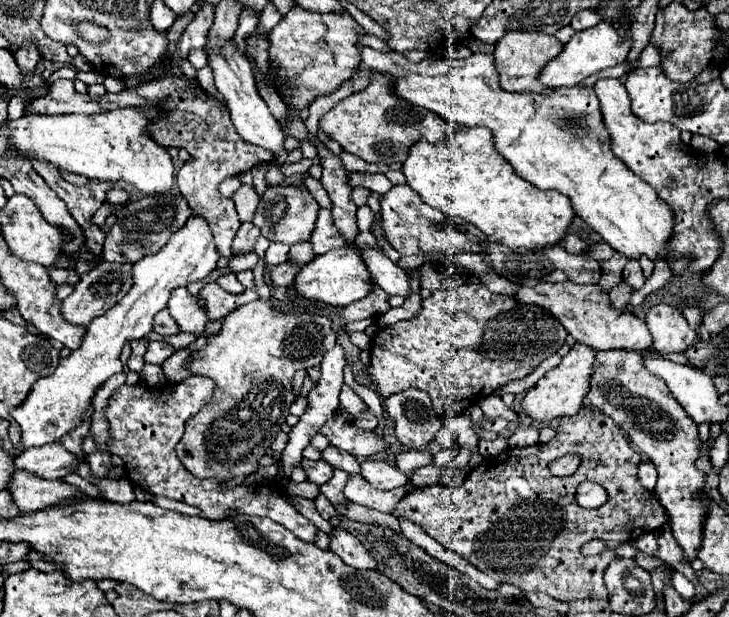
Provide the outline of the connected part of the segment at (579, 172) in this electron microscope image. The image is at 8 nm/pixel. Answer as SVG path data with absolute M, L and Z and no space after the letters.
M357 46L359 52L361 52L361 64L357 68L357 72L363 72L363 70L369 70L373 74L387 74L391 76L395 82L393 82L393 92L395 96L399 96L401 100L413 104L413 106L419 106L419 108L425 108L433 114L439 114L443 116L445 120L453 122L453 124L465 124L465 126L485 126L493 132L493 138L495 138L495 148L497 152L513 166L513 170L517 172L517 176L521 176L523 180L531 182L533 186L541 188L541 190L559 190L563 192L565 196L569 196L571 200L571 206L575 210L575 214L579 218L583 218L595 232L599 232L599 236L615 250L619 250L621 254L625 254L627 258L633 258L633 260L639 260L641 254L645 254L647 258L651 258L653 262L657 260L657 256L665 258L667 260L667 252L665 252L665 244L669 240L669 234L673 232L673 210L661 202L655 194L653 188L649 188L647 182L643 182L639 176L635 176L621 160L617 160L609 148L609 138L607 138L607 130L603 126L603 118L601 118L601 110L599 110L599 102L597 102L597 96L593 92L593 86L573 86L573 88L557 88L557 90L551 90L551 92L543 92L543 94L509 94L509 92L503 92L501 86L499 86L499 78L497 78L497 72L493 68L493 54L473 54L465 60L447 60L447 58L437 58L437 60L421 60L421 62L411 62L405 58L405 54L399 54L399 52L381 52L381 50L375 50L375 48L369 48L369 46Z

